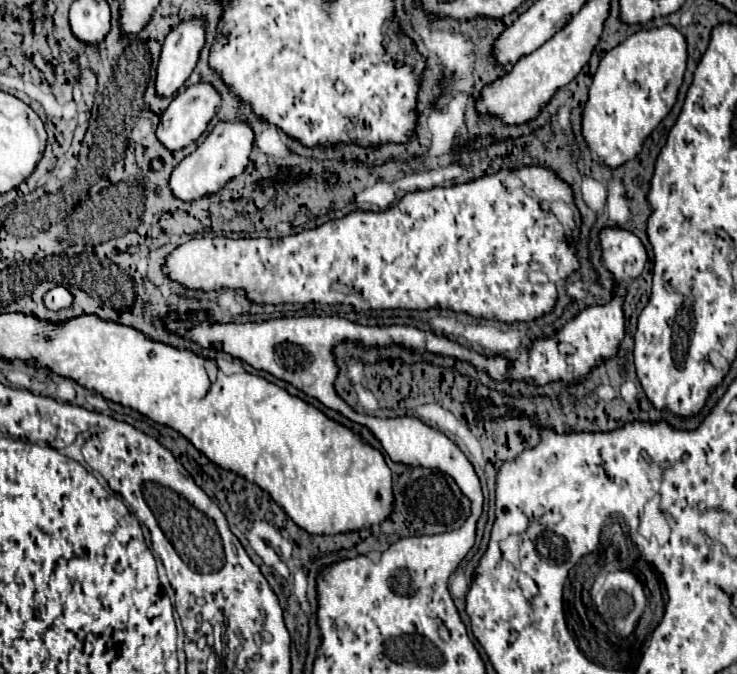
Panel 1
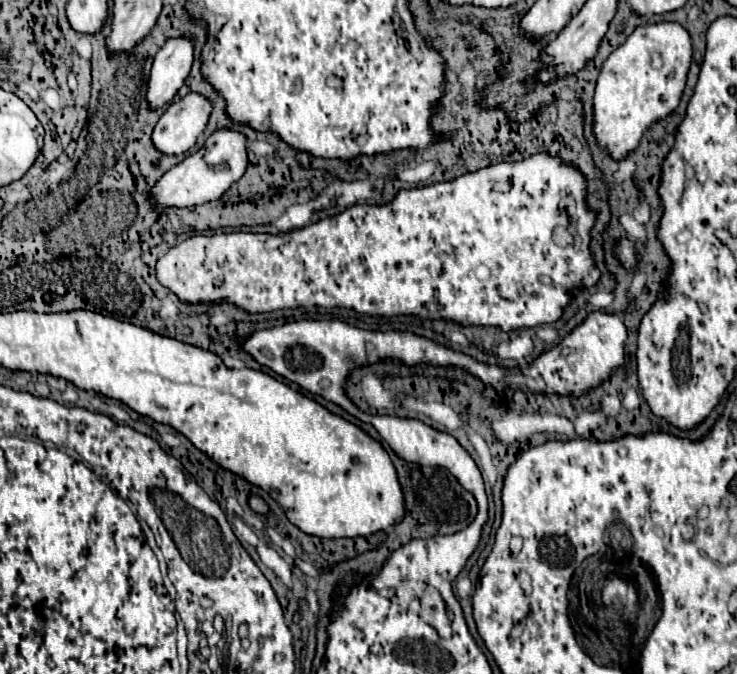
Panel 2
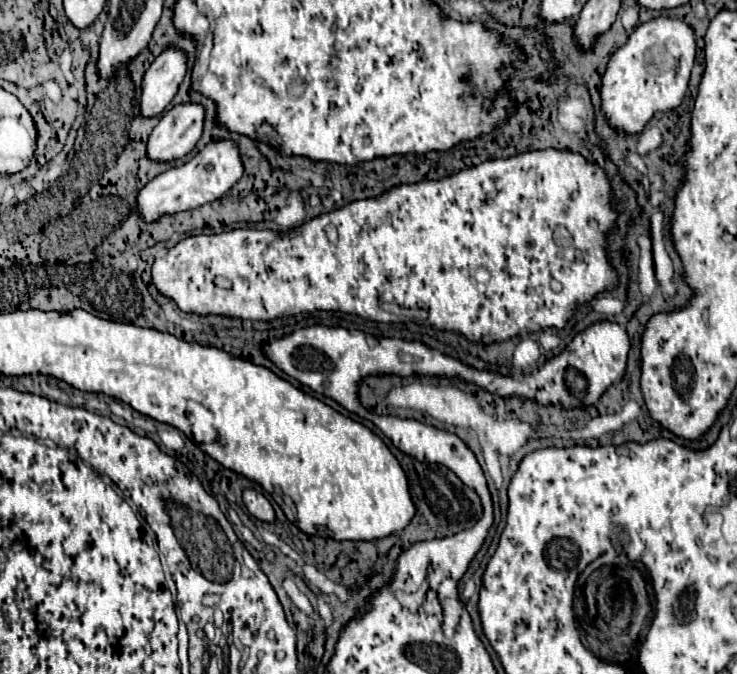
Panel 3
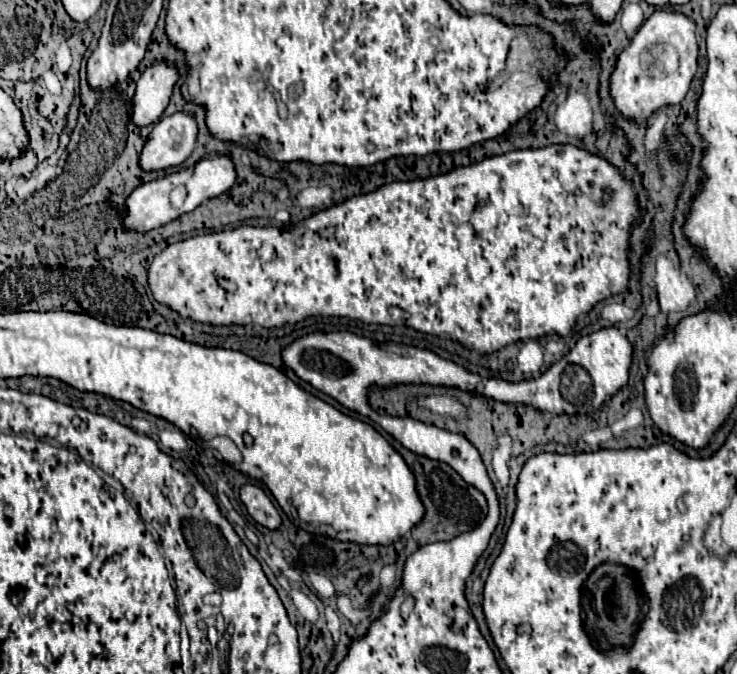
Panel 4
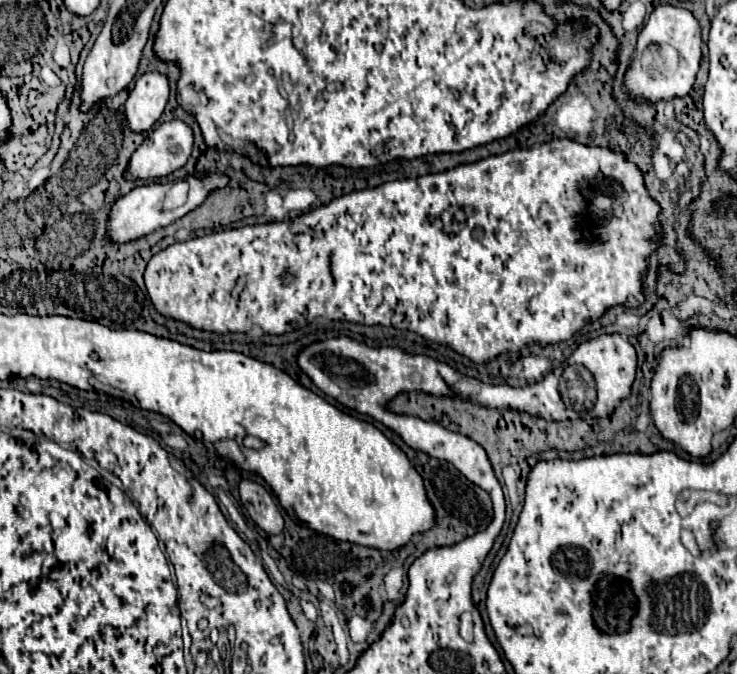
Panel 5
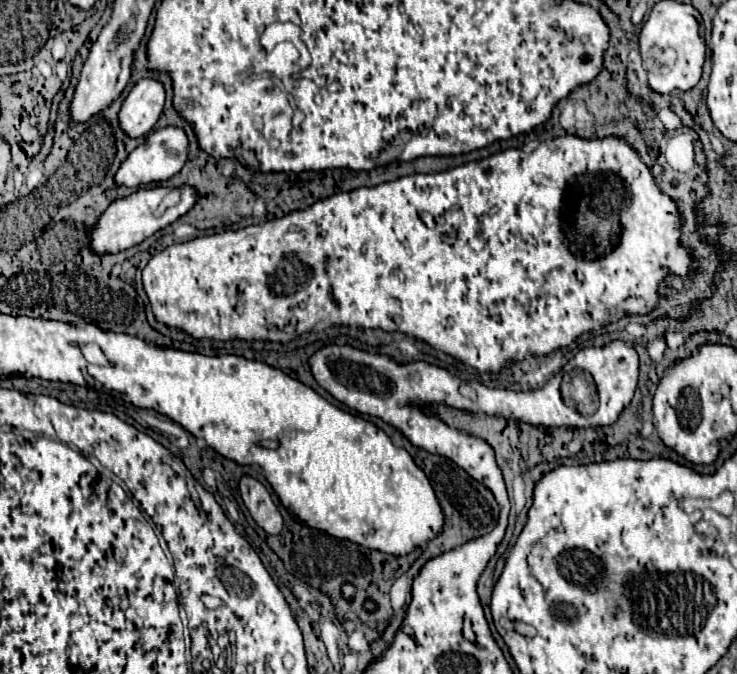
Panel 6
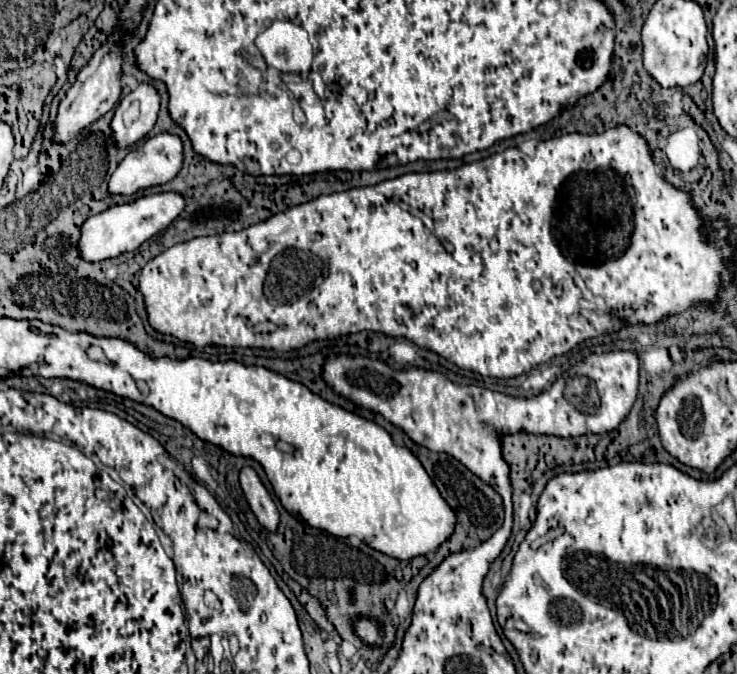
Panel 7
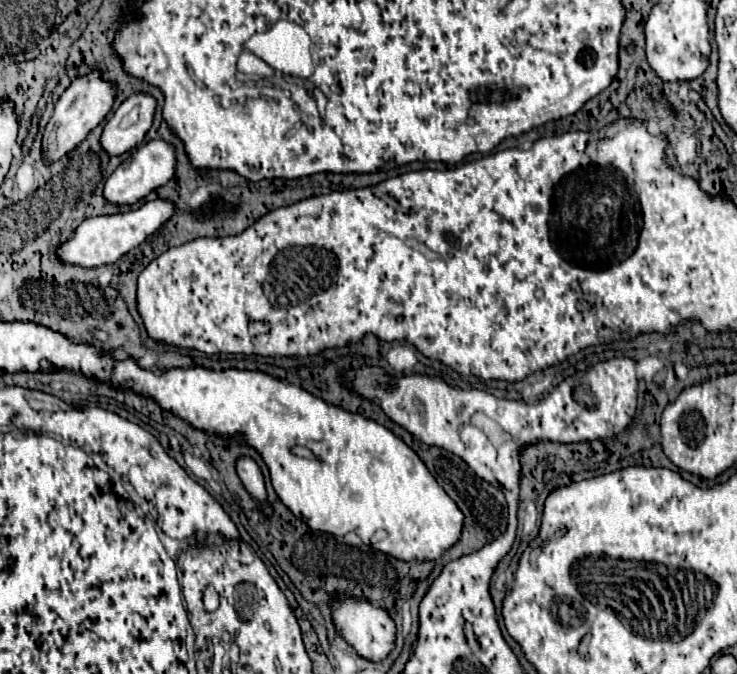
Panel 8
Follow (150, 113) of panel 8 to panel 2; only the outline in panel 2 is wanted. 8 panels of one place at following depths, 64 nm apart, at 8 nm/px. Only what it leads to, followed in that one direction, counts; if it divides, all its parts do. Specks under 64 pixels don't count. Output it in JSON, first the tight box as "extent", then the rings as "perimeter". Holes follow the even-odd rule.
{"extent":[146,38,194,110],"perimeter":[[[170,38],[154,58],[146,102],[152,110],[170,104],[190,74],[194,62],[194,48],[190,38]]]}

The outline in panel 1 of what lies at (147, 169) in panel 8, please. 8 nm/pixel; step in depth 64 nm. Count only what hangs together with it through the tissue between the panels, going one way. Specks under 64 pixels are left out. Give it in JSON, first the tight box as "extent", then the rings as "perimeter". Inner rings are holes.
{"extent":[156,82,220,152],"perimeter":[[[200,82],[200,84],[196,84],[196,86],[186,88],[186,90],[180,92],[178,96],[174,96],[174,100],[170,102],[170,106],[164,110],[164,114],[162,114],[162,118],[160,118],[160,124],[158,124],[158,128],[156,128],[156,138],[158,138],[158,142],[160,142],[166,150],[170,150],[170,152],[182,150],[182,148],[186,148],[188,144],[196,142],[196,140],[202,136],[202,132],[206,130],[208,122],[214,118],[218,104],[220,104],[220,96],[218,96],[218,92],[216,92],[210,84]]]}

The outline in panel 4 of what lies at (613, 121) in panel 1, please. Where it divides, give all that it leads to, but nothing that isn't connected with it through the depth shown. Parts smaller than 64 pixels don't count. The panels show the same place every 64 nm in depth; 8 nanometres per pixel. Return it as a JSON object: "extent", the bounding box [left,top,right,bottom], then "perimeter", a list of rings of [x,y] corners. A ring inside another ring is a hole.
{"extent":[610,10,698,120],"perimeter":[[[656,10],[636,32],[630,46],[620,54],[612,74],[610,92],[616,108],[632,120],[648,118],[654,110],[680,104],[698,68],[696,24],[674,10]]]}

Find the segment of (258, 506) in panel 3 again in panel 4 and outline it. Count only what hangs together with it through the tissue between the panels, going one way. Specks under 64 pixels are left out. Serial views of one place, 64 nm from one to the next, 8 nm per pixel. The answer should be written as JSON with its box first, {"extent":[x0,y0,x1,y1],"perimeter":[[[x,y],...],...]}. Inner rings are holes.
{"extent":[240,484,282,530],"perimeter":[[[244,484],[240,488],[240,500],[244,502],[248,514],[262,524],[268,530],[278,530],[282,524],[282,518],[278,514],[278,510],[274,508],[272,500],[266,496],[266,492],[260,486],[254,484]]]}

